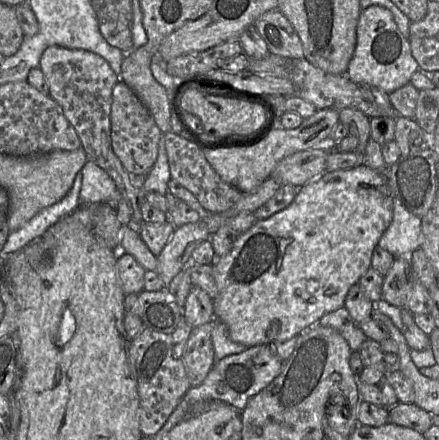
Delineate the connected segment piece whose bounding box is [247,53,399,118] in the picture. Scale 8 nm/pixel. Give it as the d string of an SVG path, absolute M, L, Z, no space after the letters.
M269 54L262 59L248 58L248 70L256 73L262 73L272 76L278 76L290 80L295 87L295 94L306 101L311 102L318 110L335 108L354 108L362 111L368 117L394 117L397 113L394 107L392 109L381 109L374 101L367 99L360 91L357 84L352 82L346 75L336 75L327 73L318 67L313 66L305 57L288 58L275 54Z

